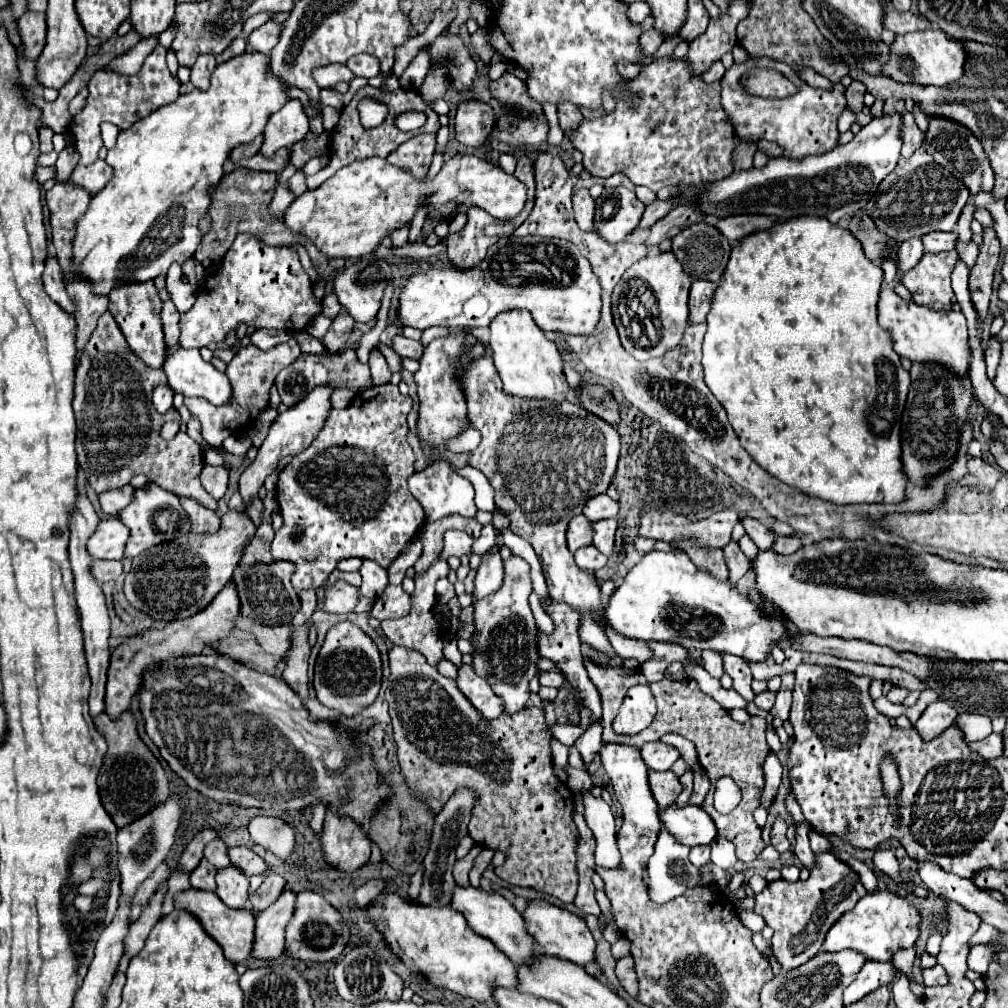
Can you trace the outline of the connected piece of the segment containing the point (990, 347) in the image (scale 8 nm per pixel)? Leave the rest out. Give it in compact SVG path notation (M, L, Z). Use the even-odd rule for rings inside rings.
M990 337L984 353L986 353L986 365L988 365L988 379L994 379L994 373L996 373L998 361L1000 361L1000 353L1002 353L1000 341L996 341L996 337Z

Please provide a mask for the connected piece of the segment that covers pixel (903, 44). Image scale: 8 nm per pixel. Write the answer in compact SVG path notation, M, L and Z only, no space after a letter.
M924 29L906 35L896 35L892 43L892 57L884 67L894 81L900 83L916 83L916 85L948 85L958 81L964 75L966 65L966 49L962 39L948 37L942 29Z

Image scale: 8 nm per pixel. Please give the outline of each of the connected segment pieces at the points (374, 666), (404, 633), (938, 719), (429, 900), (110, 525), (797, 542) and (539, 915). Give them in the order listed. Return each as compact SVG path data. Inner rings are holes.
M342 621L334 625L324 639L314 667L316 697L328 709L352 717L362 713L378 697L382 683L382 659L376 643L354 623Z
M438 559L432 563L432 567L424 573L424 575L416 575L416 589L412 593L414 601L412 601L412 611L402 617L402 619L390 619L390 621L382 621L382 631L384 635L394 643L394 645L402 645L402 647L410 647L410 649L418 649L420 653L426 655L428 663L434 667L444 655L442 655L442 631L438 621L434 619L433 610L438 602L435 583L442 577L448 577L450 565L446 559Z
M934 701L926 707L926 711L916 721L914 727L920 733L920 737L928 741L928 739L934 739L936 735L944 733L944 729L948 729L952 725L956 715L958 715L956 709L948 701Z
M458 789L454 797L444 805L444 809L436 815L432 837L430 837L430 847L424 857L424 885L418 897L422 905L448 905L450 903L450 893L454 887L454 877L452 877L452 865L456 861L454 851L460 839L468 835L468 821L470 821L472 805L474 805L472 793L468 793L468 789Z
M110 517L98 523L96 533L88 541L88 551L94 559L122 559L126 541L130 537L130 529L118 521L118 517Z
M790 535L790 537L776 537L772 551L788 555L788 553L794 553L796 549L800 549L800 547L802 547L802 539L798 535Z
M532 899L528 901L528 907L522 911L522 917L526 921L526 929L528 933L534 937L534 941L538 945L542 945L544 953L548 955L556 955L560 959L568 959L572 963L584 965L588 961L594 959L594 937L586 927L586 921L580 919L578 915L556 907L544 899Z

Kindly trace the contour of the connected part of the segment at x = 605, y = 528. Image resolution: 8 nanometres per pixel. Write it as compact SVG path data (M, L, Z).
M608 519L608 521L596 521L594 523L594 547L598 547L604 555L612 555L614 551L614 535L616 535L616 519Z

